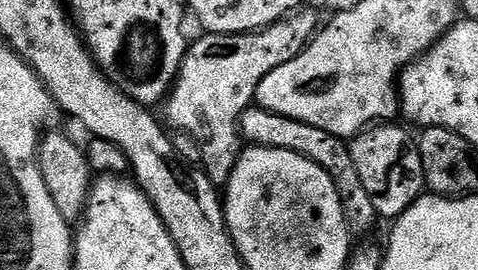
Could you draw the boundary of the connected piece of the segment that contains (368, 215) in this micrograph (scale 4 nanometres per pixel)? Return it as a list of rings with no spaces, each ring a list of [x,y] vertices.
[[[259,105],[247,107],[240,114],[240,133],[245,144],[266,149],[286,149],[317,163],[330,177],[330,181],[334,181],[334,189],[338,189],[349,236],[356,241],[371,236],[368,234],[378,224],[378,216],[370,201],[370,193],[366,193],[362,185],[362,177],[358,177],[349,140],[340,139],[334,133],[326,133],[326,129],[306,125],[306,121],[294,121],[294,117],[282,117],[282,113],[270,113]]]

